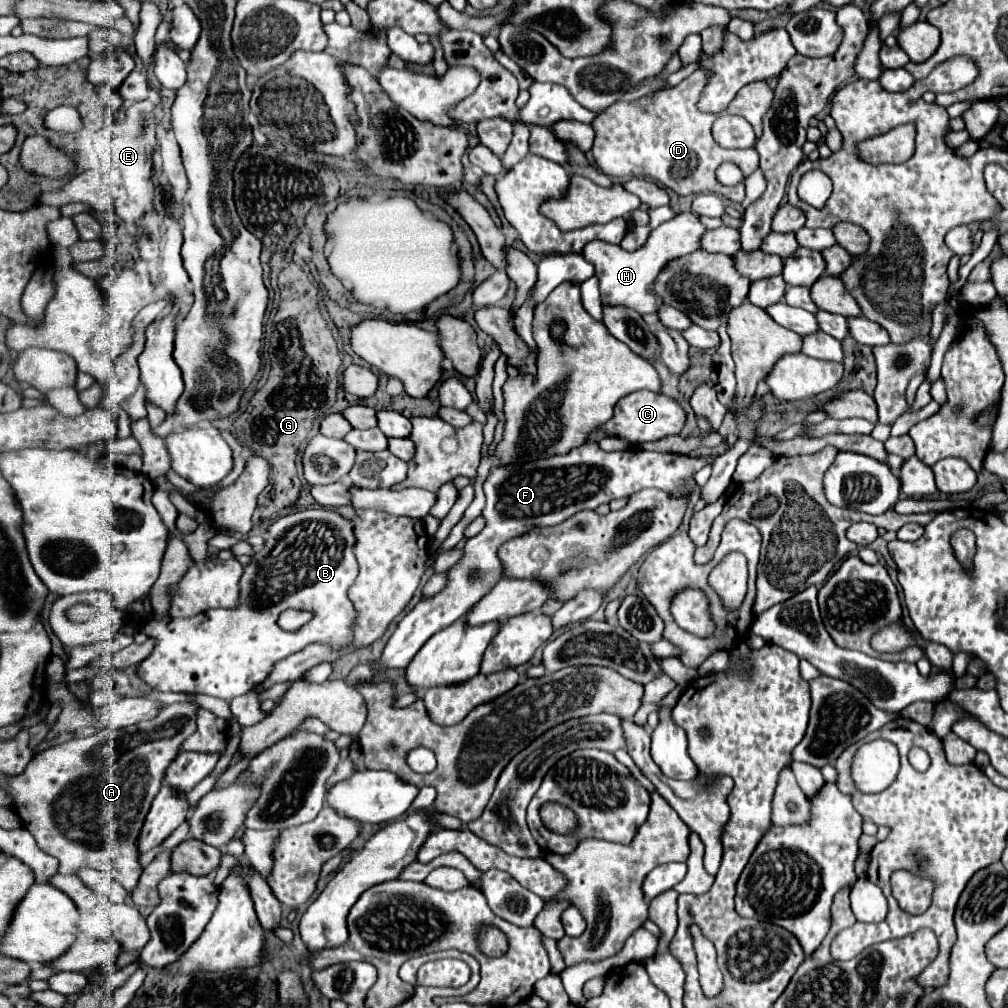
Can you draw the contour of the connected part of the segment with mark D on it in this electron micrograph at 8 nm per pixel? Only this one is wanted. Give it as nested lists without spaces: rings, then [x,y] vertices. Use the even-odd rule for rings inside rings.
[[[696,70],[674,88],[634,102],[616,102],[604,110],[592,122],[596,130],[592,154],[600,170],[612,178],[650,176],[680,196],[712,192],[740,204],[744,200],[744,182],[724,186],[716,180],[716,168],[722,162],[734,162],[746,178],[758,168],[758,154],[752,148],[726,150],[714,142],[712,124],[720,114],[704,114],[696,108],[696,94],[702,92],[706,78],[704,70]]]

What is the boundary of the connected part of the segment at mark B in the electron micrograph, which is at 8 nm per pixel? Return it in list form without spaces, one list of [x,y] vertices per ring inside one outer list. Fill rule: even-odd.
[[[308,508],[278,518],[268,526],[264,548],[254,554],[254,560],[248,566],[244,566],[238,586],[238,606],[208,610],[192,618],[162,618],[144,624],[142,632],[156,638],[156,646],[152,654],[140,664],[140,678],[146,680],[150,688],[160,692],[200,692],[230,702],[232,698],[246,694],[250,688],[262,682],[276,660],[286,658],[308,644],[320,642],[332,650],[348,646],[356,624],[356,608],[346,598],[348,584],[352,584],[358,576],[356,556],[352,554],[354,546],[356,538],[352,534],[352,522],[334,510]],[[288,608],[308,610],[314,616],[298,632],[284,632],[278,626],[278,616]]]

